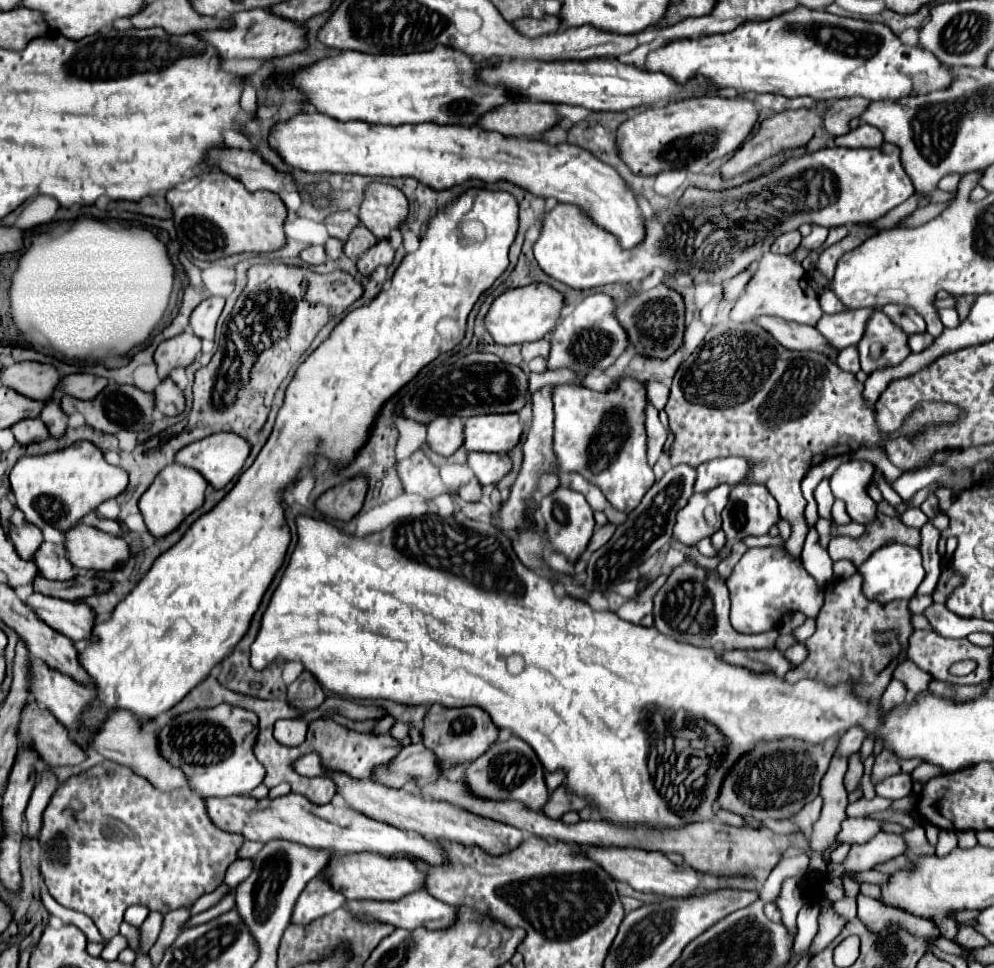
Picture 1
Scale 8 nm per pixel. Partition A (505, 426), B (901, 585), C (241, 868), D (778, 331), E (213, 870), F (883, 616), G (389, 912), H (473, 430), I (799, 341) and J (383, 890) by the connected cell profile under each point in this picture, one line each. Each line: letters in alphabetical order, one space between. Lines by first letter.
A H
B
C
D I
E
F
G
J

